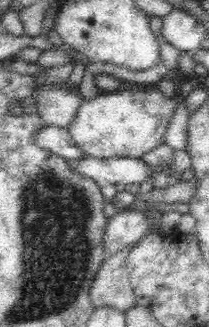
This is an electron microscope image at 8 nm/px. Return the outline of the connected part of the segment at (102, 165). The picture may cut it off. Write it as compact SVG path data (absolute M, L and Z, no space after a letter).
M87 156L82 160L72 160L68 163L77 174L92 178L99 185L140 185L152 179L153 174L153 169L141 158Z

